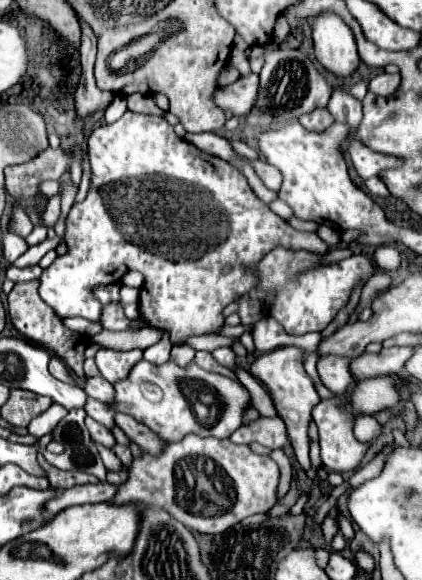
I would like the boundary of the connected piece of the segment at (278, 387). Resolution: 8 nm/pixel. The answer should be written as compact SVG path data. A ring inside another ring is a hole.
M282 347L276 349L272 353L266 353L262 357L258 357L252 365L250 365L250 373L252 377L260 379L260 383L266 387L274 409L278 413L278 417L286 423L288 435L292 439L292 447L296 453L298 463L302 465L304 471L310 469L310 457L308 457L308 421L312 419L312 409L320 403L320 397L314 389L312 379L306 375L304 371L304 363L302 363L302 349L298 347Z

